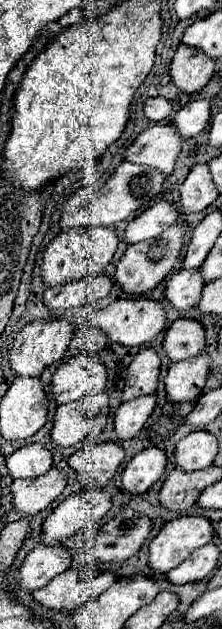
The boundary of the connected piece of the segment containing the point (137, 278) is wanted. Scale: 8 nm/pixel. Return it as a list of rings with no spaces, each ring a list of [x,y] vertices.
[[[173,224],[163,232],[161,238],[151,238],[151,240],[143,240],[143,242],[127,246],[125,254],[121,256],[121,260],[117,264],[117,272],[115,272],[119,286],[127,294],[145,294],[145,292],[153,290],[163,278],[167,278],[173,272],[173,268],[179,260],[181,248],[183,248],[183,236],[185,236],[185,226]]]

